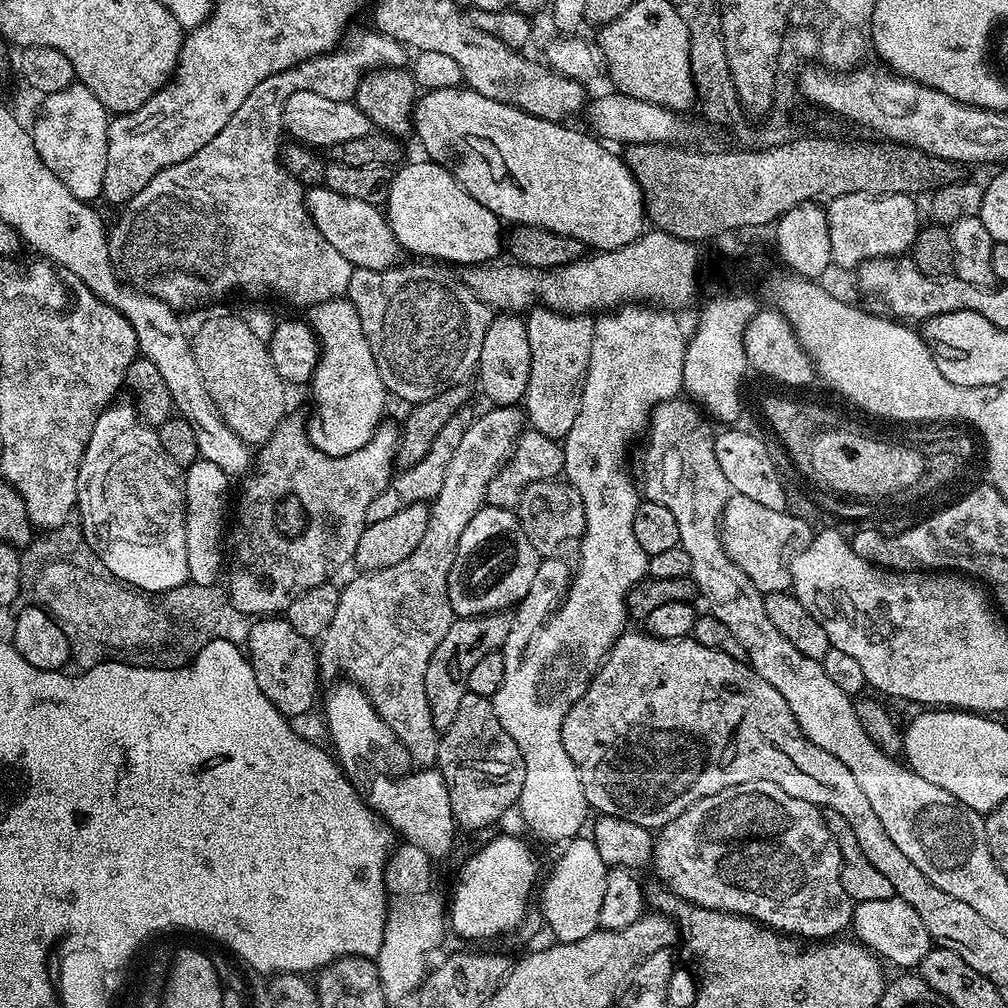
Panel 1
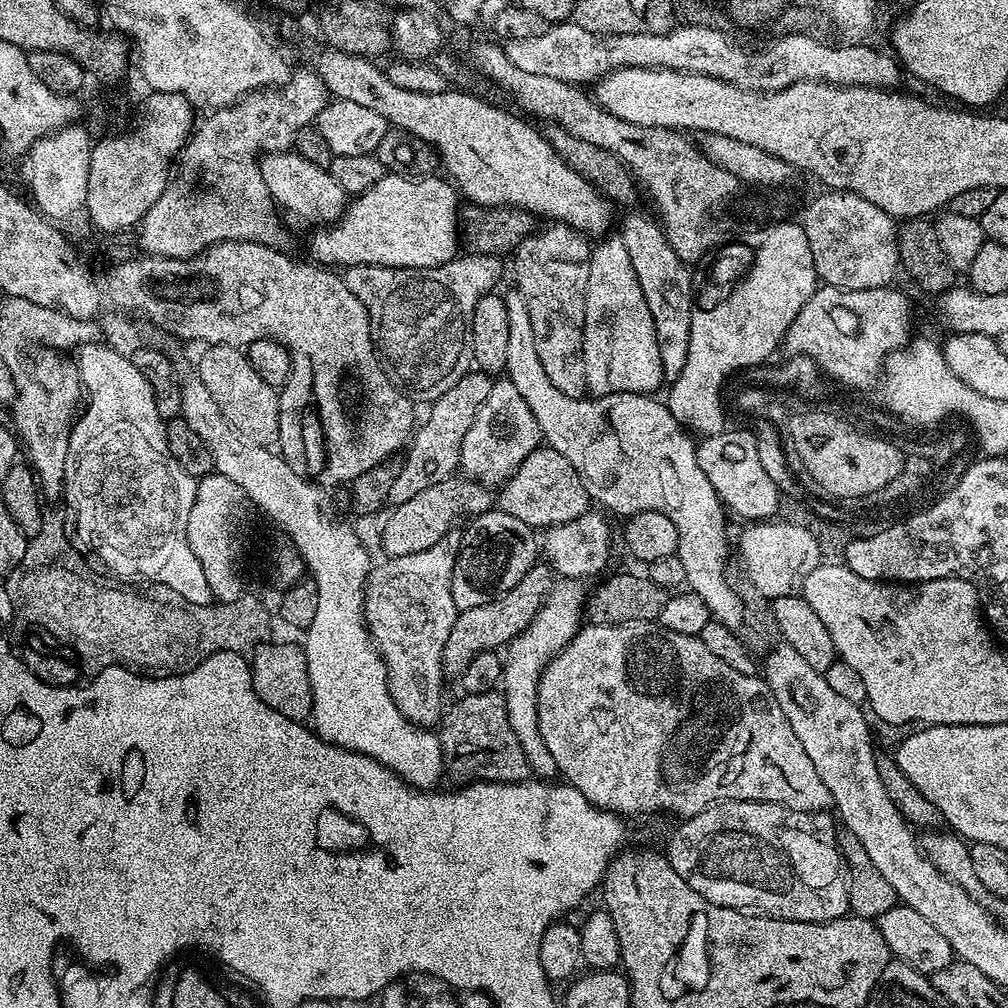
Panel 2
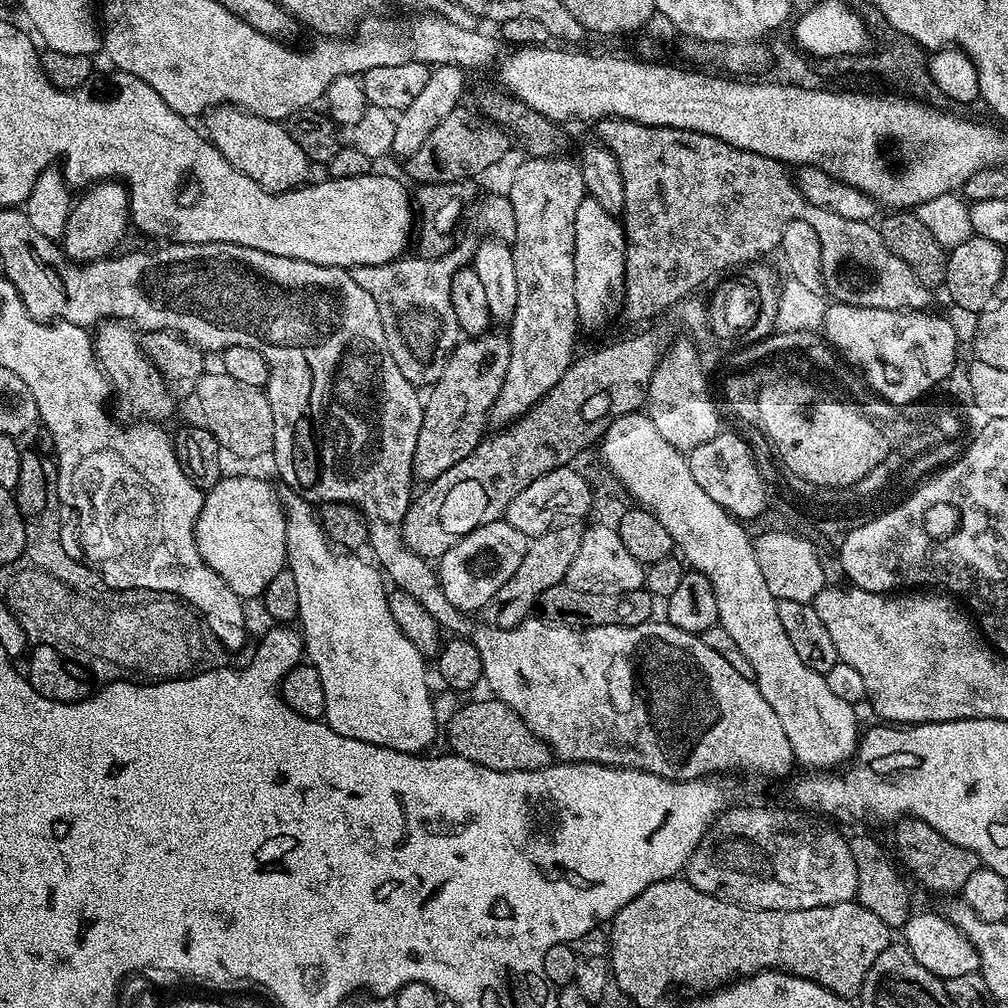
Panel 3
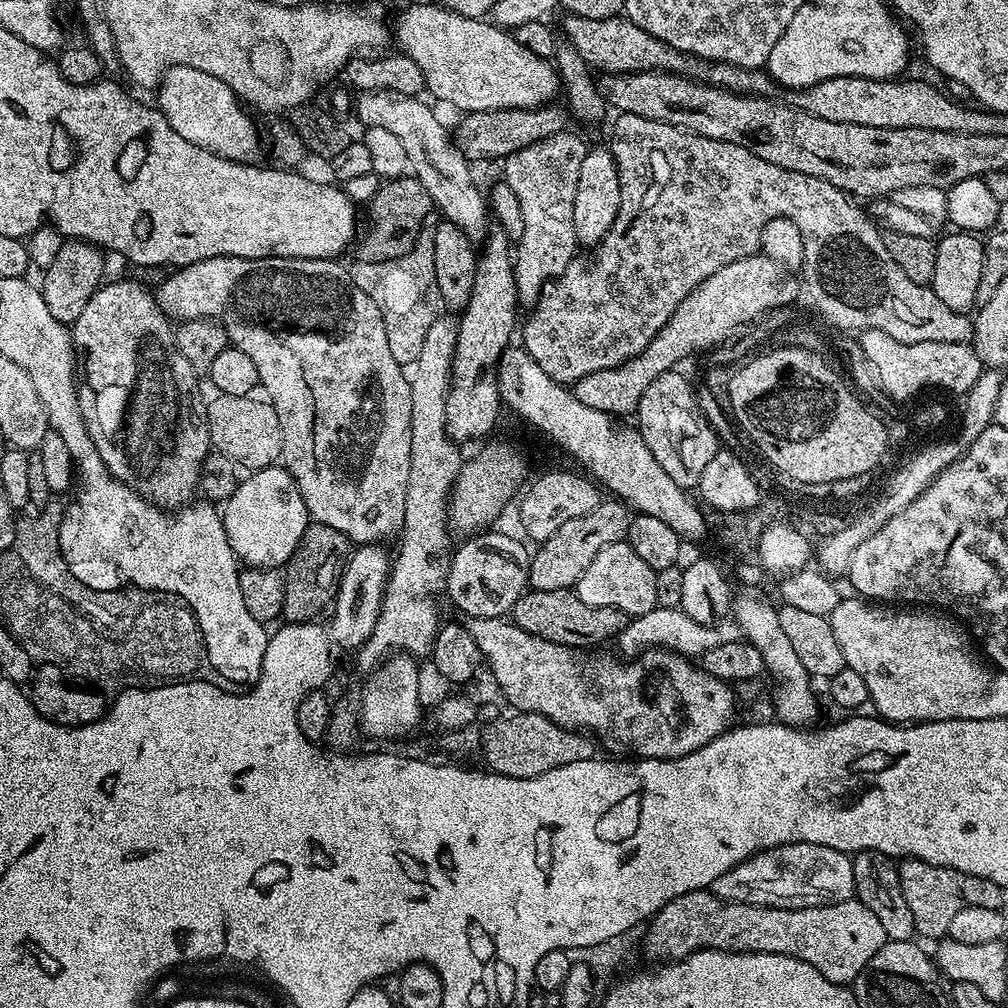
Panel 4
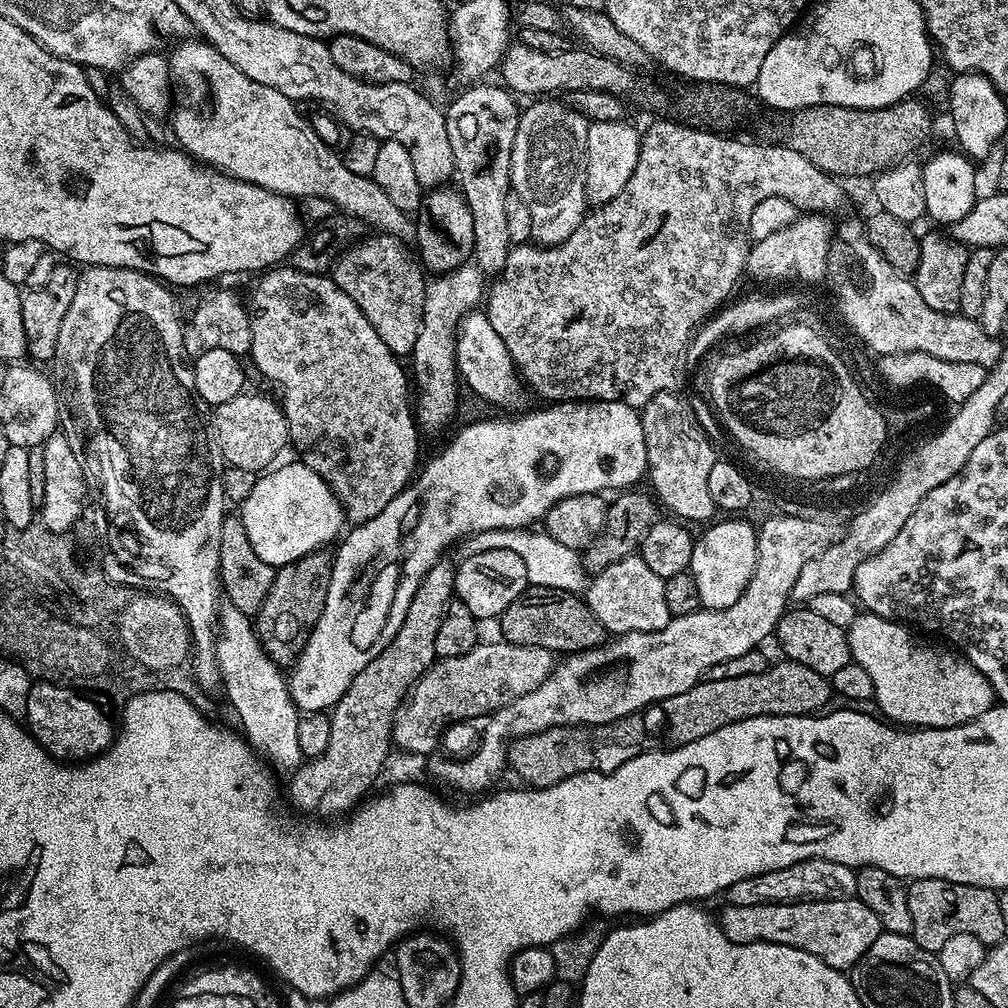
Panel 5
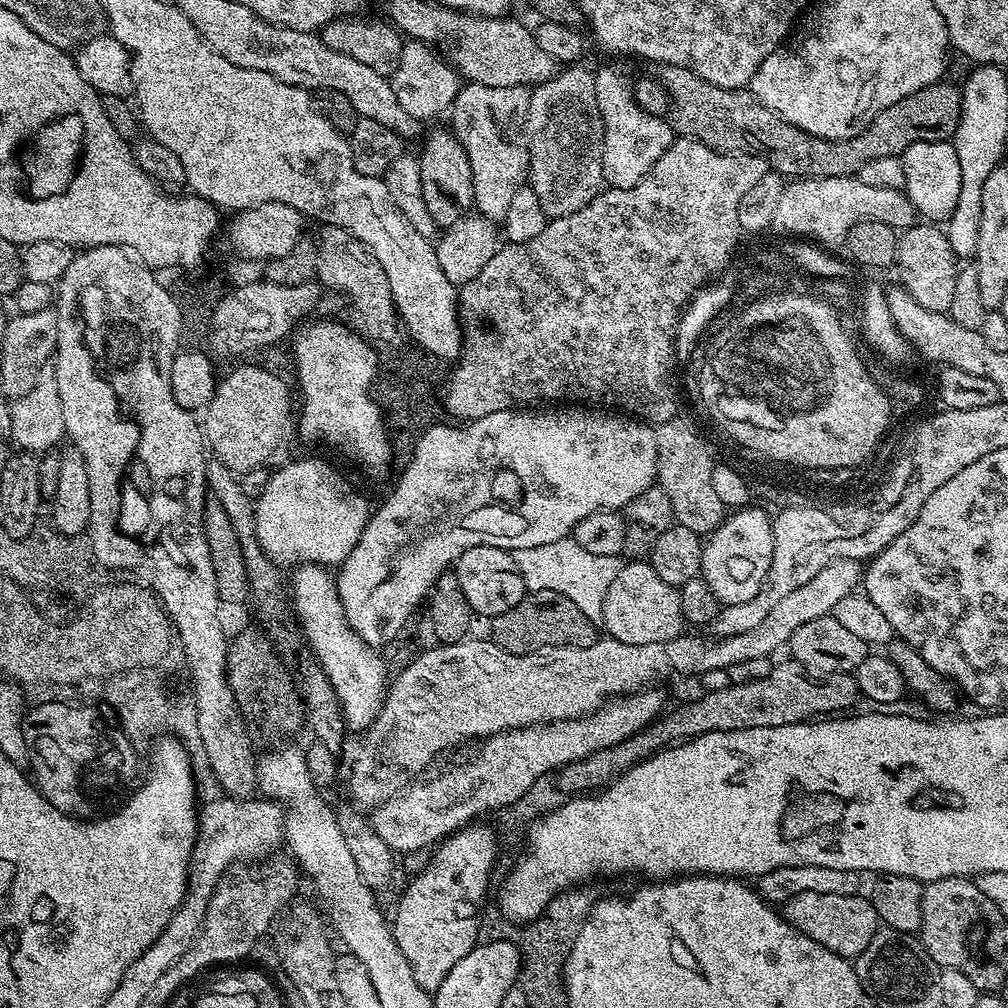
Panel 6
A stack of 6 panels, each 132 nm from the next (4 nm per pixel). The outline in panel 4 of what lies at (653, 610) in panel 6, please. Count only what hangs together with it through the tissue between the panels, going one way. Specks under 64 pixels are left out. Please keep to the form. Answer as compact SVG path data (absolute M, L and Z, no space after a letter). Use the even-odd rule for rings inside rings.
M628 543L611 544L598 550L598 558L586 566L586 572L582 578L578 578L574 591L578 598L582 598L582 602L586 602L586 606L617 608L630 618L641 616L657 607L654 598L656 574L657 569L646 566L646 562L634 554Z

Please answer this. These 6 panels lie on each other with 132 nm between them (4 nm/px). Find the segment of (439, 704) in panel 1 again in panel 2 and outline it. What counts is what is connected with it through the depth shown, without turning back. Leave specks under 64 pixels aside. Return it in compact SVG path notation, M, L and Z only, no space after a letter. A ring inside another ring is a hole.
M537 562L530 570L526 570L526 574L522 574L522 582L518 582L518 586L510 586L510 590L482 606L457 611L450 638L446 638L446 646L442 650L445 677L459 678L466 666L470 666L470 661L478 658L478 654L500 650L511 644L512 639L524 632L526 626L530 626L530 622L544 605L544 599L548 597L553 583L554 573L551 567L547 563Z

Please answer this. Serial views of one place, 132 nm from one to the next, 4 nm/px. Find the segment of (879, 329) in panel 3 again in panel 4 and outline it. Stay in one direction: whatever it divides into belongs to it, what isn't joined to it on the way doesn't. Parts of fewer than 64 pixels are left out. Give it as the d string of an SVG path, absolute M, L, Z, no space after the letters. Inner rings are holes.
M863 329L859 333L858 348L866 357L876 360L887 370L887 382L895 395L905 395L916 389L917 385L930 380L950 386L950 390L963 389L968 392L974 382L978 382L982 365L976 349L971 343L955 344L954 342L898 342L898 338L890 338L890 334L882 334L882 330Z

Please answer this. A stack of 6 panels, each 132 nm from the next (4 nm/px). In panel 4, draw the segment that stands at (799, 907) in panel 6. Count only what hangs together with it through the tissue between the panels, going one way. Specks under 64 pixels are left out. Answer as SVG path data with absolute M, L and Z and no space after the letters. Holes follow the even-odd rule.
M711 890L687 892L662 906L651 920L647 921L648 933L644 936L644 952L652 962L675 962L709 948L715 952L765 952L798 958L814 970L818 970L830 982L851 985L862 970L882 950L889 939L877 916L861 900L851 899L837 904L823 904L813 908L760 908L756 904L729 904L718 898Z

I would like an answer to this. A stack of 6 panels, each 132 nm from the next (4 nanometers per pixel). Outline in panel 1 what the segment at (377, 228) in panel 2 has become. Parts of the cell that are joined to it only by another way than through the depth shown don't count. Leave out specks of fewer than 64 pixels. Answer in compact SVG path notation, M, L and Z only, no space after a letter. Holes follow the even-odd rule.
M420 158L417 164L405 163L395 169L388 185L386 201L386 217L394 238L398 238L401 249L405 253L413 252L416 258L431 258L445 265L460 264L459 266L484 266L502 252L502 221L495 216L482 202L470 198L466 190L442 166L433 164L427 158Z

